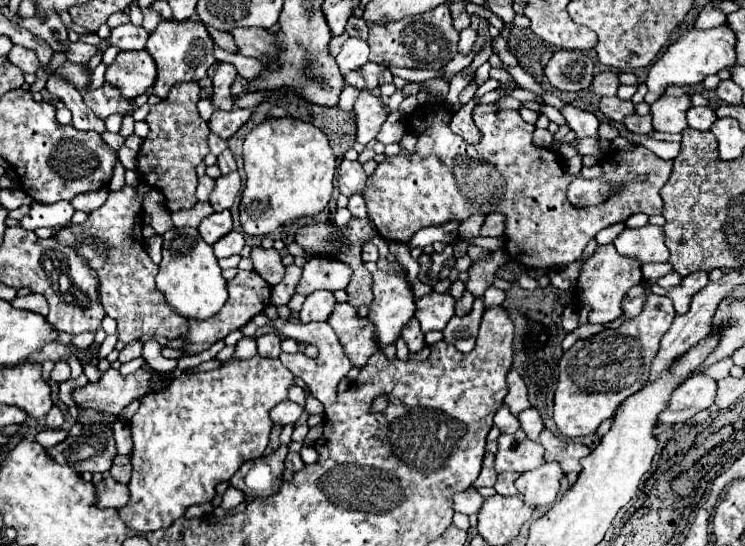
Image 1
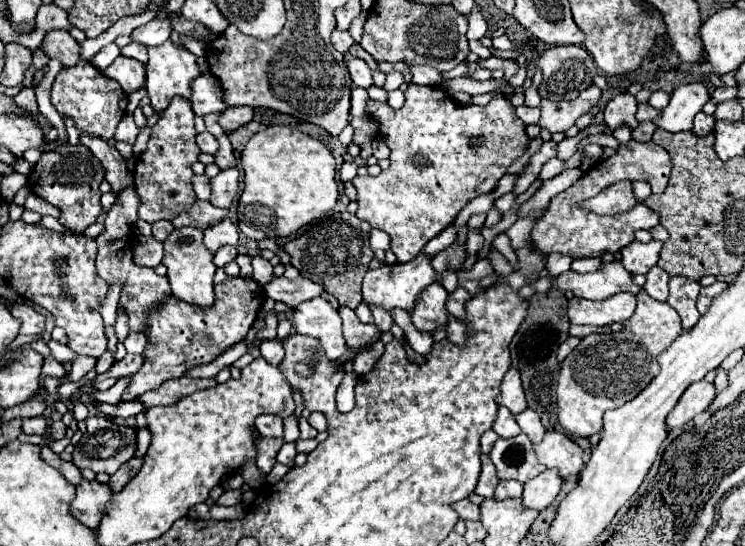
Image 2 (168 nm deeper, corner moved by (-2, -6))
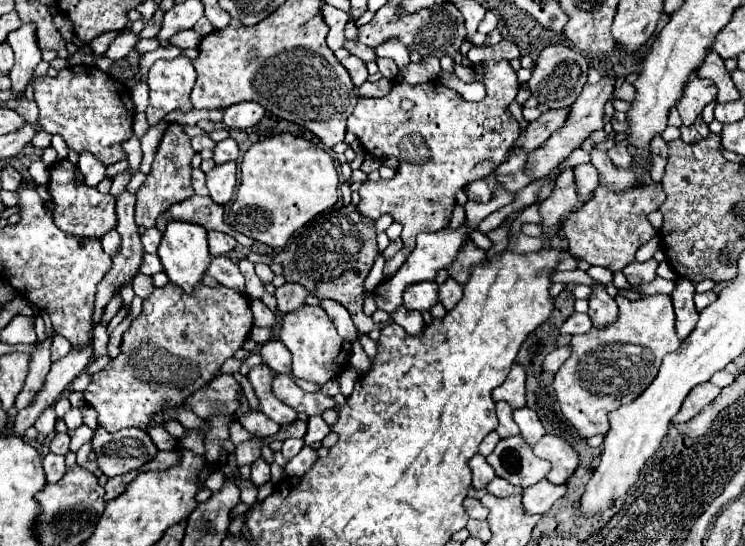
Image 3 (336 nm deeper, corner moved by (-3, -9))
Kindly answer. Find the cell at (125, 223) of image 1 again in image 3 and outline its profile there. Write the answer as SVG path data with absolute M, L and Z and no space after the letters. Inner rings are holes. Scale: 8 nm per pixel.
M144 273L136 275L136 279L132 281L132 285L134 285L134 293L136 293L138 297L148 297L148 295L154 291L152 279L150 279L148 275L144 275Z

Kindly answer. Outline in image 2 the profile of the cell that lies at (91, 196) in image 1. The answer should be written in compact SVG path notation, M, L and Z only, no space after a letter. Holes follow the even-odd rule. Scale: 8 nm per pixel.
M31 194L31 196L27 198L27 202L25 202L23 208L29 210L29 212L37 212L37 214L41 214L41 216L53 216L53 218L57 218L57 220L59 220L59 216L61 216L59 208L51 206L49 202L45 202L43 198L39 198L39 196L35 196L35 194Z

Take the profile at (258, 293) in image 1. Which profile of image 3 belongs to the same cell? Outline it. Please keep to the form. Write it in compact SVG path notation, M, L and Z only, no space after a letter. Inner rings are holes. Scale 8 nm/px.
M166 283L164 287L154 289L154 291L152 291L152 295L144 299L142 313L140 313L140 315L132 321L130 329L122 335L120 355L118 355L116 359L112 359L112 361L110 361L110 363L102 369L102 371L94 373L94 375L92 375L92 379L90 379L90 385L88 385L88 387L86 387L86 391L84 391L84 399L86 399L86 403L88 403L90 407L94 407L94 409L96 409L96 413L98 413L98 427L102 427L102 429L106 429L106 431L110 431L110 433L120 431L120 429L124 429L124 427L138 427L138 429L146 429L146 427L150 425L152 417L154 417L154 415L158 415L162 409L166 409L166 407L182 407L182 405L184 405L184 401L186 401L192 393L196 393L198 389L206 387L212 379L216 379L216 375L218 375L218 371L220 371L222 363L224 363L228 357L232 357L232 353L234 353L234 351L238 351L238 349L242 347L242 343L246 341L246 337L248 337L250 329L252 329L252 311L250 311L250 303L248 303L248 299L246 299L246 297L242 297L238 291L232 291L232 289L222 287L222 285L218 285L218 287L206 287L206 285L202 285L202 283L198 283L198 285L194 287L194 291L192 291L192 293L184 293L184 291L182 291L180 287L176 287L174 283Z

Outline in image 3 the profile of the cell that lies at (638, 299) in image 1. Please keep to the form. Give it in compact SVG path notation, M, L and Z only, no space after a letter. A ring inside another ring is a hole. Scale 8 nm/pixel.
M572 313L564 325L560 327L562 335L576 335L576 333L586 333L592 327L592 321L586 313Z

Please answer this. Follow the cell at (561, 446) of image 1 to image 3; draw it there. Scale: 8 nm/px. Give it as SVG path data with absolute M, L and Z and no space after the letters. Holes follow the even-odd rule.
M544 435L532 449L540 459L550 461L552 469L546 475L546 479L554 485L564 483L578 467L576 451L564 439L556 437L556 435Z

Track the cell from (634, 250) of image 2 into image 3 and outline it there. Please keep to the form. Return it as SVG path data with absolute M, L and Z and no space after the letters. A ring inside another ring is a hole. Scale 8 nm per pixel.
M654 259L646 263L632 261L628 267L624 267L624 275L630 285L642 285L642 283L650 283L652 279L656 279L656 267L658 263Z

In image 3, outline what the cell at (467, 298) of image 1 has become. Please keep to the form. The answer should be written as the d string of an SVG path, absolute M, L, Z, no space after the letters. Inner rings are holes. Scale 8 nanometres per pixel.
M450 277L438 287L438 299L440 303L450 311L460 299L462 299L462 285L452 281Z

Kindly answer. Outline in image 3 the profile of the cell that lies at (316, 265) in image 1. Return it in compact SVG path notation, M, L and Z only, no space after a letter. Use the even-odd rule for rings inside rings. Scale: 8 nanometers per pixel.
M284 283L284 285L278 287L276 293L274 293L276 303L278 303L278 311L286 313L286 311L298 309L300 305L304 305L306 295L308 295L308 291L304 291L304 287L300 287L300 285L296 285L296 283Z

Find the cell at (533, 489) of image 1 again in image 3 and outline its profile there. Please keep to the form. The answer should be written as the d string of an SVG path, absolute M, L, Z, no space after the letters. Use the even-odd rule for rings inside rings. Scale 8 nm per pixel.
M540 479L538 483L530 485L522 493L522 503L528 513L542 515L546 513L562 495L566 493L566 485L552 485L546 479Z

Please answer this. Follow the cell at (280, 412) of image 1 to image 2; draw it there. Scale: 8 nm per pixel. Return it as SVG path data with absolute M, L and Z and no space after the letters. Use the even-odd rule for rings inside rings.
M263 414L255 424L261 436L283 436L283 418L277 414Z

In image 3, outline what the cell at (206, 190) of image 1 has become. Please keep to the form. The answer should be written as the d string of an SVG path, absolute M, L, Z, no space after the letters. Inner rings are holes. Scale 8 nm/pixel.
M192 169L192 187L194 187L196 195L208 195L206 175L202 173L202 169Z

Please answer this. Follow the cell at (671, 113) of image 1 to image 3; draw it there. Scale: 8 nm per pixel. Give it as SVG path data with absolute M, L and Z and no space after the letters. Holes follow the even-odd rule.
M694 77L688 87L686 87L686 93L682 97L682 101L676 105L680 117L682 117L682 123L684 125L692 125L696 121L696 117L702 113L702 109L716 101L716 85L708 79L700 79L700 77Z

